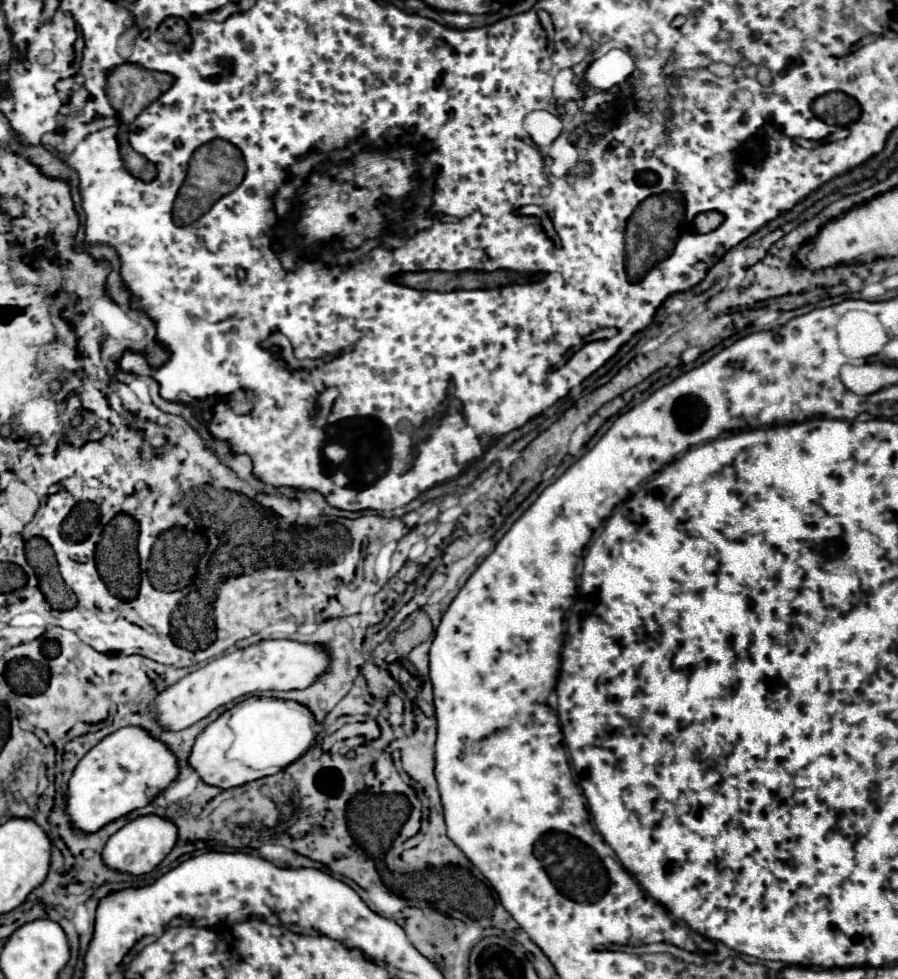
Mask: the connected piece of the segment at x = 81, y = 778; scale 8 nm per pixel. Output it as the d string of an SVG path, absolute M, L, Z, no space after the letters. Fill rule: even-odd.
M129 726L129 728L121 728L113 734L109 734L105 740L101 740L95 748L91 748L83 760L77 764L71 780L69 780L69 802L67 802L67 812L73 820L73 824L77 824L77 828L81 828L83 832L97 832L97 828L101 828L103 824L109 824L125 814L129 814L135 808L143 808L147 806L153 798L157 798L173 780L177 780L179 776L179 760L173 754L173 750L163 744L161 740L153 738L147 730L143 730L141 726Z

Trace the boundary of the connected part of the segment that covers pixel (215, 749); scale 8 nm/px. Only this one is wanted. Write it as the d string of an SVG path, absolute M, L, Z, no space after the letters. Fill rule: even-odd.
M229 712L221 714L213 724L209 724L201 736L197 736L195 740L195 746L191 750L191 766L195 768L195 772L211 786L219 786L219 788L233 788L233 786L241 786L241 784L247 784L251 780L257 780L257 778L263 778L263 776L271 776L275 772L279 772L279 768L265 768L265 770L253 770L237 760L229 760L227 758L227 750L231 748L233 744L233 730L229 728Z

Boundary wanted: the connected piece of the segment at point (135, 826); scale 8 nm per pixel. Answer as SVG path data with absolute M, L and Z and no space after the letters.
M145 814L139 816L135 820L131 820L129 824L125 824L121 830L117 830L105 844L103 848L103 856L105 856L105 864L109 864L109 868L117 868L121 872L129 872L129 874L147 874L151 872L175 846L179 836L179 828L157 814Z

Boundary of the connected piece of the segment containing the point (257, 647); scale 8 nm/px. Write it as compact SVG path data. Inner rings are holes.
M261 640L249 648L235 650L197 672L185 676L175 686L163 690L155 698L155 712L167 730L183 730L201 718L209 716L215 708L243 698L253 692L265 690L303 690L315 684L331 666L331 652L319 642L303 644L295 640Z

